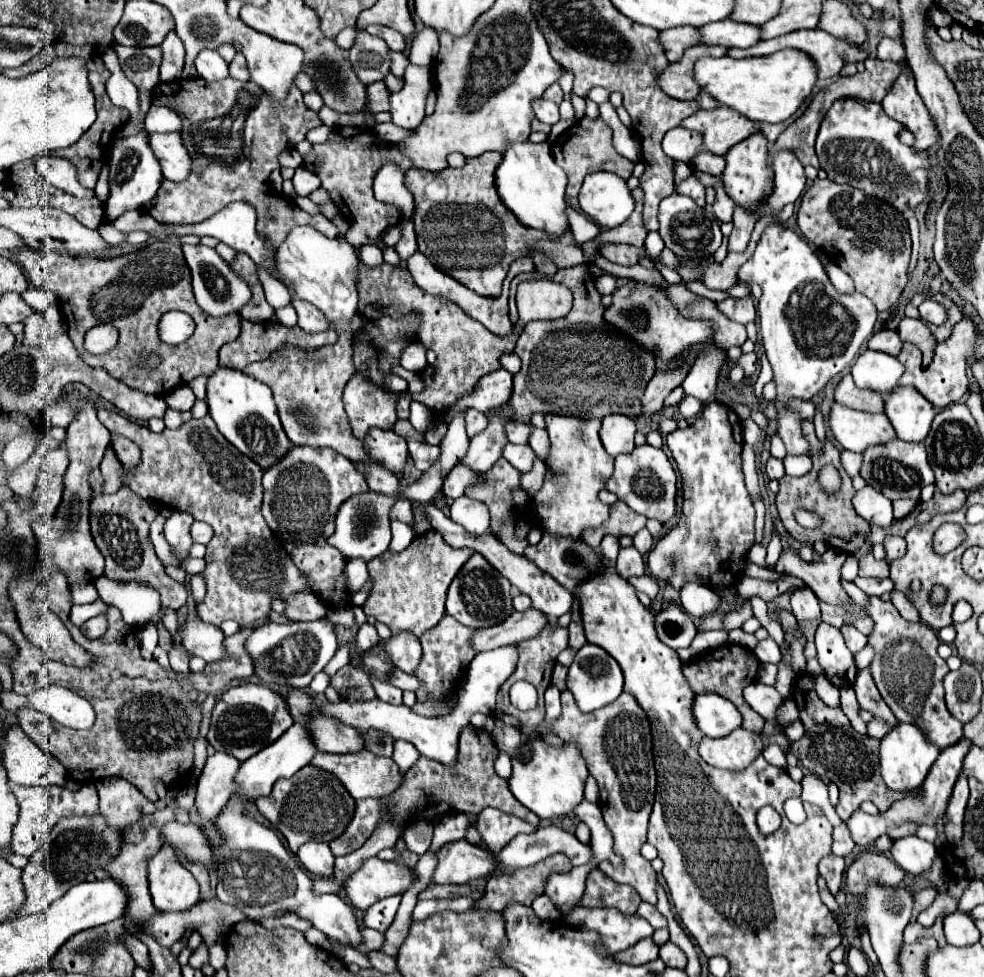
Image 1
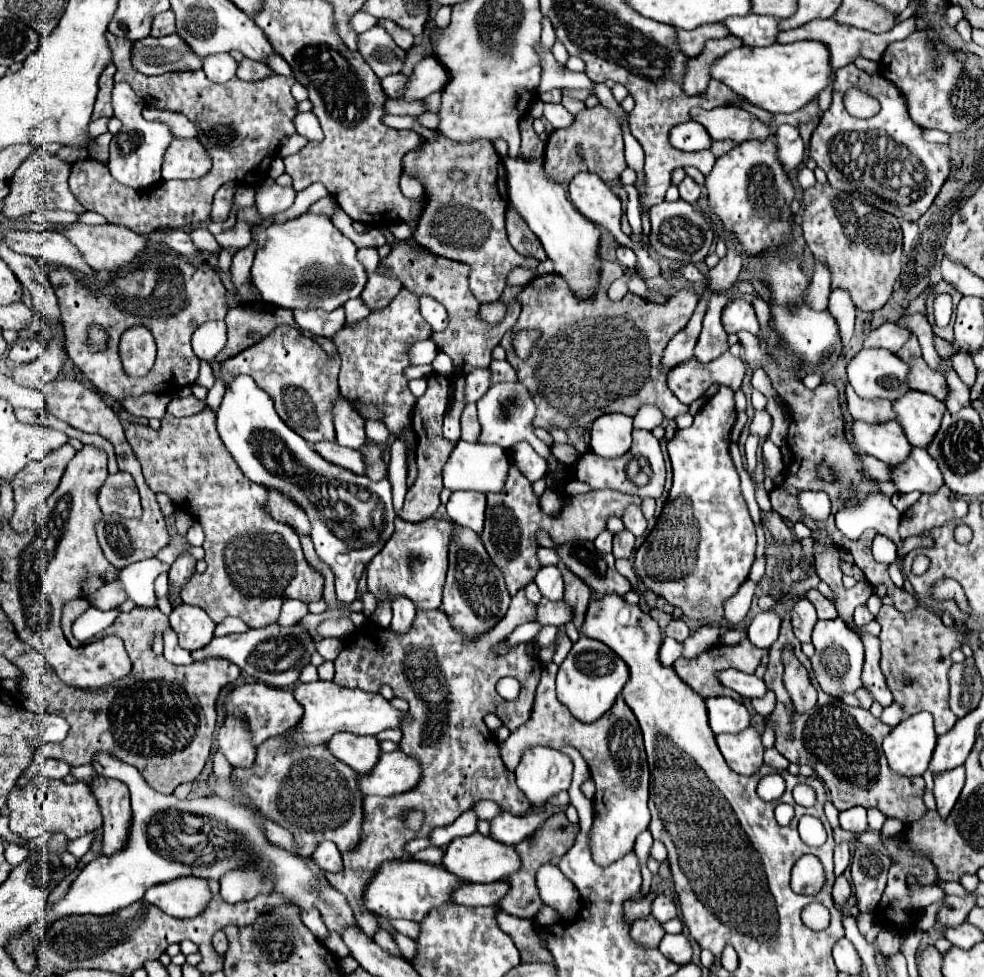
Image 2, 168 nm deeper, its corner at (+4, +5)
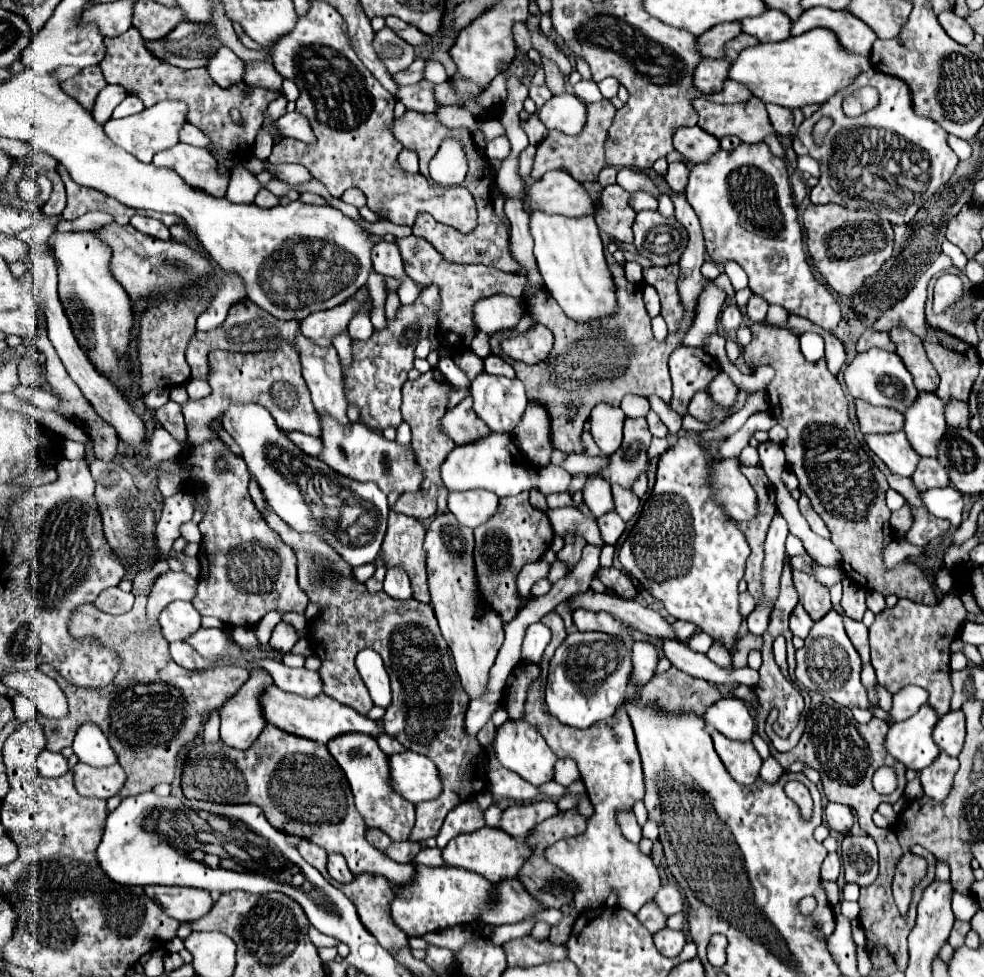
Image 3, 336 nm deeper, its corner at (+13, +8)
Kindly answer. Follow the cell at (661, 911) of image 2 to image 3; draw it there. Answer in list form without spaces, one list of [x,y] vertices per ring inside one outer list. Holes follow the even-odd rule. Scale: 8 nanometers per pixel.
[[[674,885],[660,887],[654,901],[658,903],[658,907],[664,915],[674,915],[674,913],[680,913],[684,909],[684,899],[682,899],[678,887],[674,887]]]

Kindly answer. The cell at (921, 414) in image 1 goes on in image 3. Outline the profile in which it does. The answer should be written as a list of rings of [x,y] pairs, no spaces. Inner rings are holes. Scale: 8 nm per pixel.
[[[918,393],[914,407],[904,413],[904,433],[918,455],[936,457],[936,443],[946,431],[944,403],[934,393]]]

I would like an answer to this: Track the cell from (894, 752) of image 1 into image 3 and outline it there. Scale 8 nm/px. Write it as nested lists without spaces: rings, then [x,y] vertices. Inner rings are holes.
[[[922,705],[918,713],[906,721],[892,723],[884,739],[888,755],[898,759],[906,769],[922,771],[938,757],[938,747],[932,741],[932,729],[938,717],[930,705]]]

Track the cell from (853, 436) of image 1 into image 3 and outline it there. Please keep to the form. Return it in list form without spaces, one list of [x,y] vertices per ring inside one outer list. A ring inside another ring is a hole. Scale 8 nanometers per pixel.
[[[904,431],[864,435],[866,445],[886,463],[886,467],[902,477],[910,477],[918,465],[920,455],[910,447]]]

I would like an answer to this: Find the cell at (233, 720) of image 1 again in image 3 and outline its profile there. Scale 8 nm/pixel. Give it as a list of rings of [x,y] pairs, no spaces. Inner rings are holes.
[[[270,685],[260,693],[260,707],[262,707],[264,719],[268,725],[280,727],[282,731],[288,731],[298,737],[314,739],[320,743],[326,743],[332,737],[338,737],[338,735],[350,733],[350,731],[360,731],[360,733],[366,733],[372,737],[376,737],[382,731],[376,725],[376,721],[356,713],[352,707],[346,707],[346,705],[338,703],[336,699],[330,699],[328,695],[320,695],[318,699],[304,699],[300,695],[286,693],[286,691],[278,689],[276,685]]]

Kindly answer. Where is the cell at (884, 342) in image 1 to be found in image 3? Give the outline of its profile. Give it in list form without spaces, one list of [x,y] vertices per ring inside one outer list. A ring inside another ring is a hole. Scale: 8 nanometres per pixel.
[[[866,329],[858,343],[856,343],[856,351],[866,351],[870,347],[880,347],[880,349],[886,349],[886,351],[894,351],[894,343],[890,341],[888,333],[882,333],[882,331],[874,331],[874,329]]]

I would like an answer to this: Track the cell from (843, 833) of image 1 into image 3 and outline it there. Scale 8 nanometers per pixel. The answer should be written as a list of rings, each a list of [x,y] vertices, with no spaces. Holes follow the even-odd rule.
[[[828,853],[828,857],[822,863],[822,879],[836,881],[838,873],[840,873],[840,857],[838,853]]]

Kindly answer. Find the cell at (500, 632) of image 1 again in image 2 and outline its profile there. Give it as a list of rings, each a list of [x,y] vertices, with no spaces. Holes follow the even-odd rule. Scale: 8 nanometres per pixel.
[[[541,598],[537,606],[537,618],[539,624],[553,624],[553,626],[565,626],[573,620],[573,608],[565,600],[551,602],[547,598]]]

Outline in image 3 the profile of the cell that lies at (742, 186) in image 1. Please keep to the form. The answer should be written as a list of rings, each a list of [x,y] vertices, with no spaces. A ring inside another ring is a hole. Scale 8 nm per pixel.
[[[740,143],[734,151],[718,151],[714,153],[706,163],[694,163],[690,169],[690,181],[684,189],[684,195],[692,209],[696,211],[708,255],[714,263],[722,265],[724,261],[736,261],[750,279],[752,293],[764,297],[768,303],[782,305],[788,313],[800,315],[810,319],[812,323],[820,325],[826,331],[832,331],[840,321],[840,307],[832,293],[814,279],[812,269],[806,261],[806,251],[802,245],[802,229],[798,219],[798,213],[792,203],[792,185],[788,179],[786,165],[780,157],[772,155],[768,145],[756,143],[746,145]]]

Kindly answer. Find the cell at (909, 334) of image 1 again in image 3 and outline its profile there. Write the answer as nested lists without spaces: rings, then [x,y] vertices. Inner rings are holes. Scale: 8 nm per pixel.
[[[944,403],[948,425],[968,425],[968,403]]]

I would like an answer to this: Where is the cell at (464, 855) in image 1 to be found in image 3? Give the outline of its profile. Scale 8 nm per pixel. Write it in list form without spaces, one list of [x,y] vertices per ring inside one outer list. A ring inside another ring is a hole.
[[[482,827],[474,833],[464,833],[454,837],[444,849],[442,849],[444,863],[450,867],[462,867],[466,871],[474,871],[482,877],[486,877],[490,883],[498,883],[502,879],[514,879],[524,861],[530,857],[530,847],[524,841],[518,841],[516,837],[506,835],[502,829]]]

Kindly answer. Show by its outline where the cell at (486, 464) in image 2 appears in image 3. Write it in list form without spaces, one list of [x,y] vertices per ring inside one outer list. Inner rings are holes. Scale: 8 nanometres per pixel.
[[[488,435],[468,445],[458,445],[450,451],[446,461],[442,463],[442,481],[448,491],[468,491],[468,489],[486,489],[496,493],[498,497],[518,495],[520,491],[530,491],[532,487],[546,493],[564,493],[570,487],[570,475],[556,467],[530,467],[520,455],[510,435]]]

